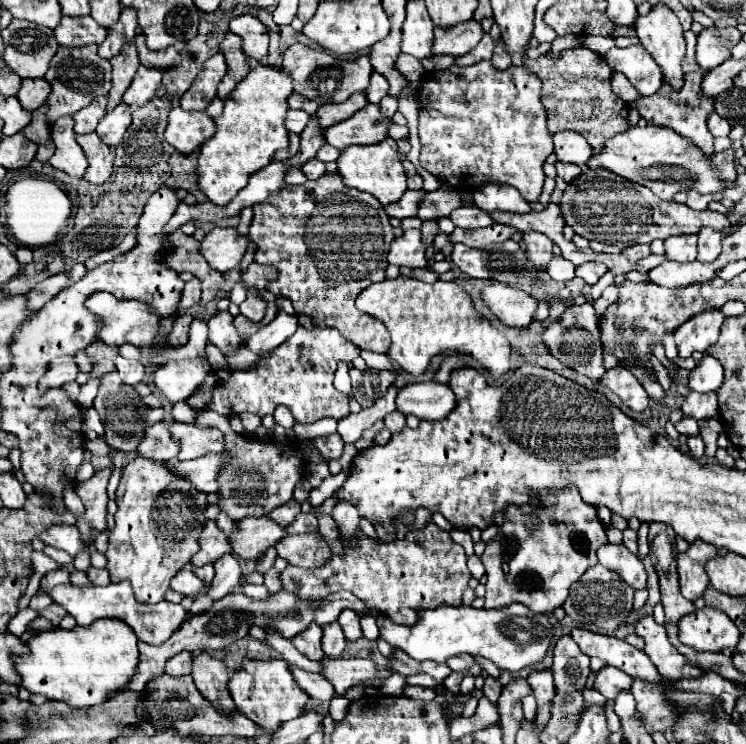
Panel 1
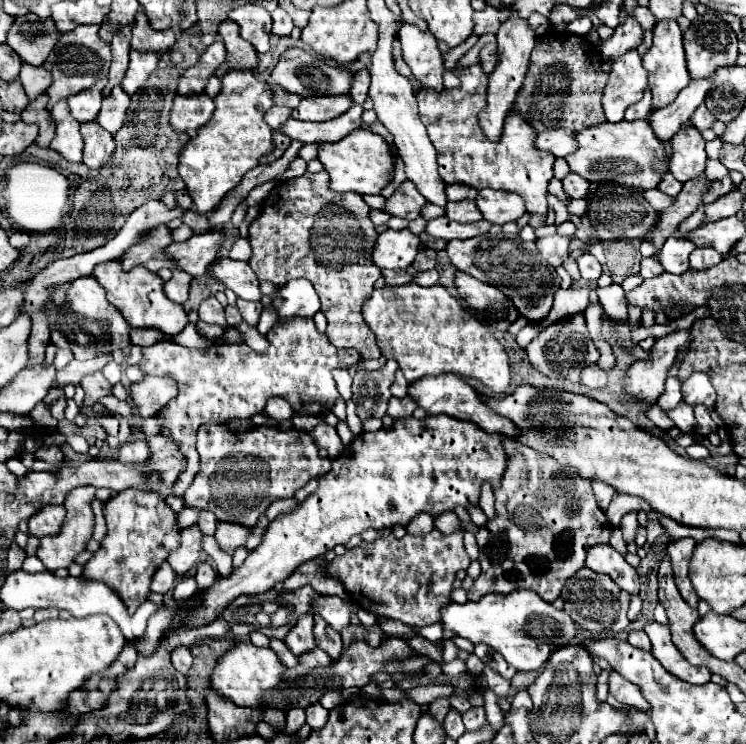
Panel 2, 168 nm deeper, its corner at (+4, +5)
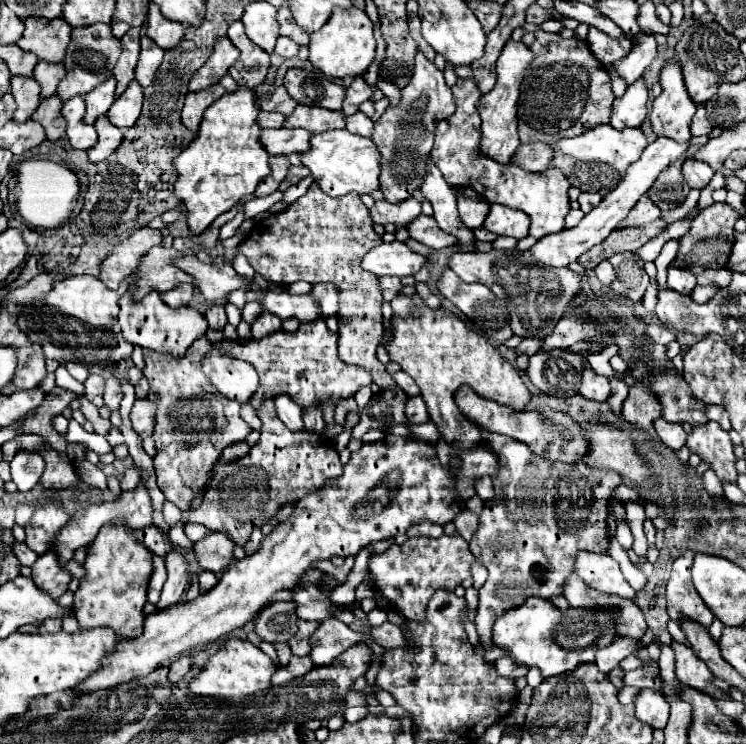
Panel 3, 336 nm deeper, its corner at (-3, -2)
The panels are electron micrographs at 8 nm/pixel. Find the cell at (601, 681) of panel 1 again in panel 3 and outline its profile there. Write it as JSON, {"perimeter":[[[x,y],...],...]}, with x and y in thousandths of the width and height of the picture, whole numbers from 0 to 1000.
{"perimeter":[[[862,925],[851,941],[851,962],[870,973],[873,978],[891,978],[894,965],[897,965],[897,944],[889,938],[886,930],[873,927],[873,925]]]}

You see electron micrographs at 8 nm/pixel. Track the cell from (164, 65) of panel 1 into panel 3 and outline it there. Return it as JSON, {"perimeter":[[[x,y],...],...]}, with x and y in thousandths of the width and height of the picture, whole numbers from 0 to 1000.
{"perimeter":[[[200,5],[200,22],[197,22],[197,48],[216,62],[218,67],[229,67],[240,59],[240,54],[245,51],[248,38],[240,30],[229,30],[224,24],[218,24],[216,13],[210,11],[210,5]]]}

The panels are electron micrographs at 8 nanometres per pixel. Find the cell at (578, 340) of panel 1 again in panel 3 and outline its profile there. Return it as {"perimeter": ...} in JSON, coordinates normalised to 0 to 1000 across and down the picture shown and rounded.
{"perimeter":[[[723,470],[709,481],[706,505],[731,530],[768,532],[779,519],[782,478],[763,470]]]}

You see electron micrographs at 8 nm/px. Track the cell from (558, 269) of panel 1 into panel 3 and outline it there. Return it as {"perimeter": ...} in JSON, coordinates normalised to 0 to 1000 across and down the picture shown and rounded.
{"perimeter":[[[883,183],[875,194],[870,194],[870,196],[862,202],[859,212],[857,212],[851,220],[843,223],[843,228],[840,228],[838,239],[830,245],[830,250],[827,250],[819,261],[814,261],[814,263],[808,266],[808,272],[806,272],[800,280],[795,280],[771,306],[765,306],[765,309],[757,306],[757,309],[752,309],[752,312],[733,315],[731,320],[720,323],[720,325],[712,331],[712,339],[714,339],[717,349],[725,352],[725,355],[731,355],[731,358],[763,358],[763,355],[771,352],[782,339],[787,339],[792,331],[806,328],[806,325],[816,317],[816,312],[824,309],[827,301],[843,288],[843,282],[851,277],[851,272],[875,250],[875,245],[881,242],[881,237],[886,234],[886,228],[894,226],[894,223],[897,223],[899,218],[905,218],[908,212],[916,212],[918,202],[921,202],[921,194],[908,194],[908,191],[902,191],[899,185]]]}

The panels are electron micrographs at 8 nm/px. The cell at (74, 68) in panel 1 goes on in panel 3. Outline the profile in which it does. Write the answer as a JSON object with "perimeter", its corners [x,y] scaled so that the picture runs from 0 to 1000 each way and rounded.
{"perimeter":[[[127,32],[117,38],[98,38],[95,43],[95,56],[87,70],[87,94],[90,102],[79,110],[76,116],[76,129],[90,137],[98,129],[114,129],[119,121],[141,110],[143,105],[151,102],[151,91],[157,86],[157,78],[162,73],[162,56],[149,46],[146,32]]]}

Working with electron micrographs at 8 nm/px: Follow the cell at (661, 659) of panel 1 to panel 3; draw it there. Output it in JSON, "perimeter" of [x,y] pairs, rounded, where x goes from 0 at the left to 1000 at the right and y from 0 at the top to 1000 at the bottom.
{"perimeter":[[[902,860],[899,871],[905,876],[905,906],[913,919],[934,925],[956,938],[975,938],[975,933],[956,919],[953,901],[929,879],[929,874],[924,874],[924,868]]]}

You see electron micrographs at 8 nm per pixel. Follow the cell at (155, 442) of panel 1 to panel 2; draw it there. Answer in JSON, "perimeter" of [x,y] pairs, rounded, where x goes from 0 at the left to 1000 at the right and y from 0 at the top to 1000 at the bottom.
{"perimeter":[[[180,593],[180,595],[166,595],[158,603],[158,620],[161,622],[190,622],[196,620],[196,612],[201,612],[196,593]]]}

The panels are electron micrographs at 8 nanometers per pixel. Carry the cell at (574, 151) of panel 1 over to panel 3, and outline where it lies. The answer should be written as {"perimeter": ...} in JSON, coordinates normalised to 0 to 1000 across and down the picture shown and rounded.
{"perimeter":[[[725,191],[698,194],[688,207],[688,215],[709,231],[728,231],[731,226],[736,226],[736,218],[741,215],[741,199]]]}

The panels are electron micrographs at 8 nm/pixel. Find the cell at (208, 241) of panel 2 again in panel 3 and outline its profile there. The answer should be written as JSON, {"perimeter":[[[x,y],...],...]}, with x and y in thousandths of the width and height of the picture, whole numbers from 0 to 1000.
{"perimeter":[[[208,331],[189,347],[189,358],[184,363],[186,379],[184,379],[184,395],[181,401],[192,401],[202,390],[232,390],[243,379],[259,382],[259,374],[232,358],[232,349],[240,347],[240,339],[235,333],[221,333],[221,331]]]}

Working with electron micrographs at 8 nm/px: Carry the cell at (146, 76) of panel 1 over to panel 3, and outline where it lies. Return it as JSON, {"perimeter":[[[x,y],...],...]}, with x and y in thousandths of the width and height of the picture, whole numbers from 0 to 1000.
{"perimeter":[[[194,35],[189,38],[189,73],[186,73],[186,83],[184,83],[184,91],[181,91],[181,108],[186,110],[189,118],[200,116],[210,91],[216,89],[218,83],[218,67],[202,56],[197,48],[194,48]]]}

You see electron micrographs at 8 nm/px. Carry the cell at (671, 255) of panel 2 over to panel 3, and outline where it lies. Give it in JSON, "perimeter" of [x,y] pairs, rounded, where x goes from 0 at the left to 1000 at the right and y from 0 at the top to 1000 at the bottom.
{"perimeter":[[[897,355],[897,374],[894,374],[894,384],[899,390],[908,390],[913,395],[926,395],[926,390],[932,387],[932,368],[926,363],[913,363],[910,358]]]}

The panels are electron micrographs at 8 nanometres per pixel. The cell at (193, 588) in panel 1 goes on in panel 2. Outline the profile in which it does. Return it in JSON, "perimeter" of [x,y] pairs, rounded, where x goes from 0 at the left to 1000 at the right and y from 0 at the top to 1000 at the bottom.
{"perimeter":[[[220,754],[220,757],[212,762],[212,767],[206,770],[206,776],[204,776],[201,794],[223,800],[233,786],[236,786],[236,773],[233,773],[233,767],[228,765],[228,759]]]}

